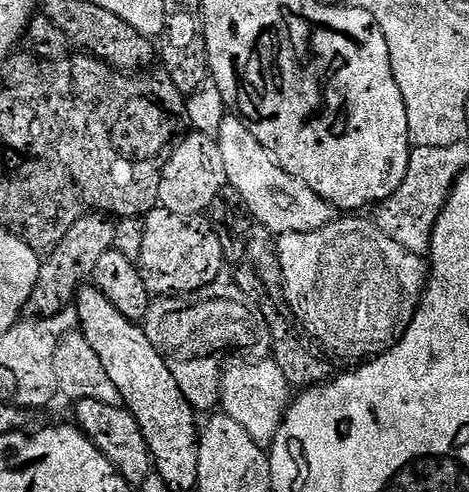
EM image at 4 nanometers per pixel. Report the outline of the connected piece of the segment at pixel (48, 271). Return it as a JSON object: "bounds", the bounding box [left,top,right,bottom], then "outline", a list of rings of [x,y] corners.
{"bounds":[25,212,115,317],"outline":[[[96,212],[87,214],[69,228],[61,244],[48,253],[39,267],[37,284],[25,307],[28,315],[48,317],[70,307],[79,289],[94,275],[98,261],[114,247],[115,228],[112,223],[110,217]]]}

